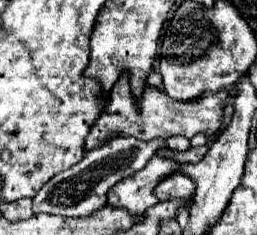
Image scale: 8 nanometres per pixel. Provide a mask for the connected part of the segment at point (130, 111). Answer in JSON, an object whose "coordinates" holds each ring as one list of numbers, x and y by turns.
{"coordinates":[[120,77,112,91,110,91,110,101,108,105,102,109,100,117,94,121,88,139,86,139,86,151,96,149,100,145,106,143,106,139,112,133,120,133,120,135,132,135,136,139,142,141,150,141,154,137,174,137,174,135,184,135,188,139,192,139,198,133,204,133,206,137,216,135,222,129,222,119,224,119,224,105,226,99,230,97,228,91,216,91,216,93,208,93,202,95,198,101,174,101,170,99,162,89,154,89,154,87,146,87,142,99,134,99,132,91,130,91,130,83,128,77]]}

